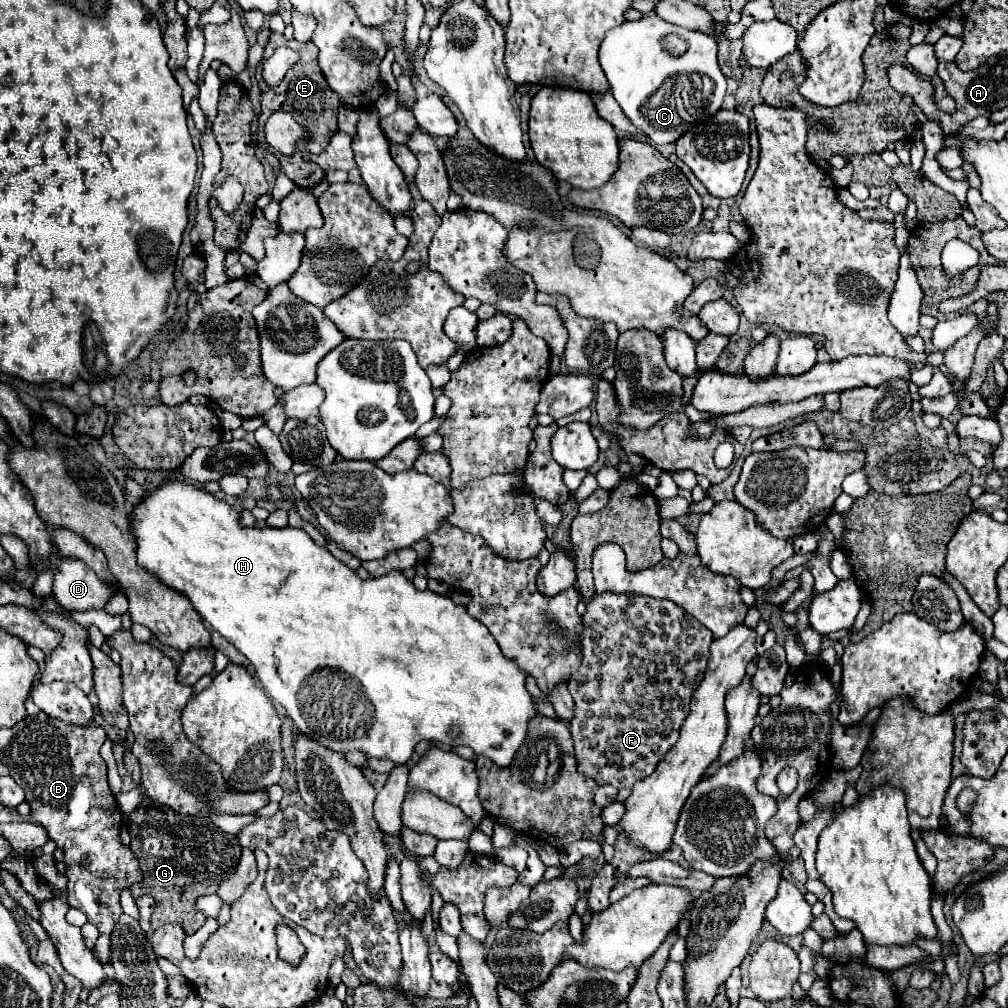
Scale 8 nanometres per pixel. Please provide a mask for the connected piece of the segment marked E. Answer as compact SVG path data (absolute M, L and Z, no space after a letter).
M272 32L270 36L270 42L264 50L264 60L268 60L276 48L280 46L290 46L294 50L300 52L300 60L294 64L294 68L288 70L288 74L284 76L284 80L278 84L278 86L268 86L262 78L262 62L256 66L256 78L260 82L260 88L262 88L262 114L260 114L260 136L258 136L258 142L268 148L266 140L264 140L264 134L262 134L262 128L264 128L264 122L268 120L268 116L276 110L286 110L294 116L294 120L298 124L302 124L306 130L310 130L312 134L312 142L310 142L310 152L312 154L320 154L330 138L338 132L338 106L340 106L340 96L328 86L326 82L326 76L322 74L320 66L318 66L318 48L312 44L312 42L306 42L306 44L298 44L298 42L288 42L284 38L284 34L278 34L278 32Z

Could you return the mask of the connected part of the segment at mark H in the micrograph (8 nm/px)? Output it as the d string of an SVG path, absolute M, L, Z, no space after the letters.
M170 482L160 486L152 496L148 496L142 504L134 508L132 516L136 518L132 530L138 542L138 564L154 576L158 576L166 586L188 596L196 612L250 660L254 674L262 682L266 694L284 708L286 716L294 720L294 724L306 738L316 740L318 744L340 754L358 750L364 752L368 758L392 760L394 764L406 764L420 740L432 740L444 748L470 746L476 756L482 754L500 768L512 762L516 750L526 738L528 722L538 714L538 710L534 698L526 690L526 672L516 662L502 656L502 650L488 632L488 628L480 620L474 620L468 614L466 606L454 604L450 598L434 594L430 590L416 590L412 580L408 580L400 570L392 570L378 578L362 580L356 576L354 570L336 560L328 550L318 546L300 528L240 528L236 510L232 510L226 502L218 500L216 496L204 494L204 490L198 490L184 482Z

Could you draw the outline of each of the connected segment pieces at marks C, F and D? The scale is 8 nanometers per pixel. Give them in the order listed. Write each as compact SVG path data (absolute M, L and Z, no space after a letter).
M650 14L636 22L624 22L620 28L608 32L598 56L600 66L610 82L610 90L624 114L632 120L632 124L642 128L654 144L668 144L680 138L680 134L688 132L692 124L698 124L720 110L726 94L726 78L718 68L716 54L718 44L710 36L680 28Z
M610 592L596 594L588 602L588 610L582 616L582 666L568 682L568 690L574 698L574 718L570 720L570 734L574 740L578 772L596 780L598 786L612 784L620 788L632 788L636 780L648 778L658 760L678 740L678 730L688 716L692 692L700 684L706 662L712 632L698 620L692 620L688 612L670 600L656 600L650 596L614 596Z
M54 548L54 564L48 568L54 572L54 584L52 594L56 600L70 612L84 612L92 608L104 608L112 594L118 592L118 588L112 588L112 582L106 584L106 580L100 580L84 562L80 560L58 560L56 548Z

